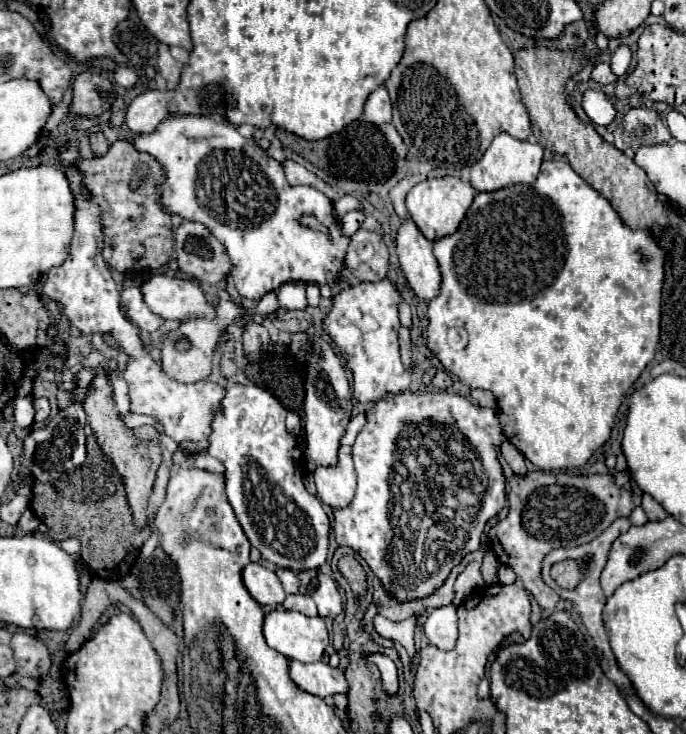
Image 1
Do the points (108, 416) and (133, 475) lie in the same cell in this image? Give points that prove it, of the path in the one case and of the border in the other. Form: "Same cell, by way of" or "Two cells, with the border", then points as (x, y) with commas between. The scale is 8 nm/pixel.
Same cell, by way of (125, 445)

